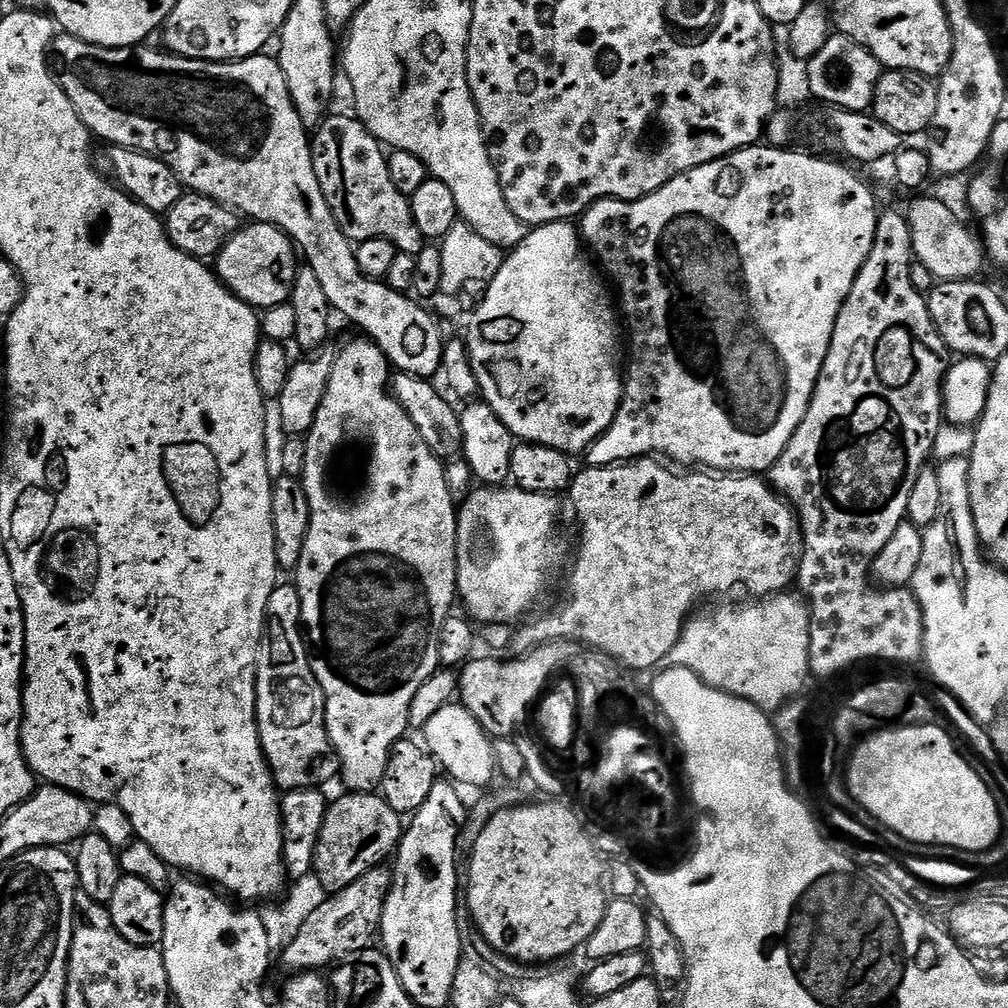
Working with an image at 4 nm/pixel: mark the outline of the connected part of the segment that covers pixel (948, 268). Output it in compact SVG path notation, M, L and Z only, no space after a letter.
M920 196L906 208L906 215L912 235L912 255L919 264L926 266L933 281L970 280L981 275L986 265L984 243L956 217L950 205L932 196Z

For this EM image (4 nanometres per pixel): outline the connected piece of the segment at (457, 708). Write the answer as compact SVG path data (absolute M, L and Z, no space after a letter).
M453 702L442 706L442 710L438 710L438 714L430 718L430 722L426 722L422 736L423 743L432 753L437 765L443 771L445 768L449 772L447 775L457 785L473 784L480 790L493 783L492 775L495 777L498 772L493 737L489 736L485 728L476 721L474 714L470 714L470 710L466 710L463 704Z

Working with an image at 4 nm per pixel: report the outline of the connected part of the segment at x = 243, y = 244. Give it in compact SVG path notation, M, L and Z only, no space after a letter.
M259 222L249 223L249 228L247 226L241 227L236 231L233 236L229 238L224 243L224 248L221 252L217 252L214 257L214 271L217 276L220 277L221 282L226 285L227 288L232 291L232 293L242 302L246 302L251 308L257 310L263 310L269 308L270 306L278 306L279 304L287 304L292 299L292 287L294 286L294 278L296 277L296 270L298 267L298 261L296 261L296 256L298 260L298 249L295 244L292 243L292 239L287 236L284 231L280 228L275 228L273 224L261 224Z

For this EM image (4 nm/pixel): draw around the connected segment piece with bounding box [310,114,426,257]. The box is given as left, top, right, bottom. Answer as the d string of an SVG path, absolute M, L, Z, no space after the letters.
M348 114L348 116L329 115L319 128L315 129L310 143L314 174L318 174L318 186L322 186L322 194L326 198L334 218L349 240L359 242L370 238L386 238L390 242L394 242L397 250L414 257L425 248L426 241L414 222L409 197L401 194L398 186L394 186L394 182L390 178L385 149L380 141L371 136L368 127L361 120L356 119L352 114Z

